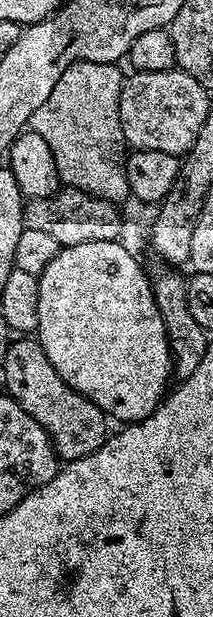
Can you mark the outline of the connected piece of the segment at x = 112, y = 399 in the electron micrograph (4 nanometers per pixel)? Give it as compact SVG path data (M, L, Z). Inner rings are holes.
M114 240L61 247L37 279L39 324L35 331L47 360L51 360L51 368L117 424L141 422L151 416L170 389L169 378L174 377L173 353L163 316L155 304L150 275L123 243Z

